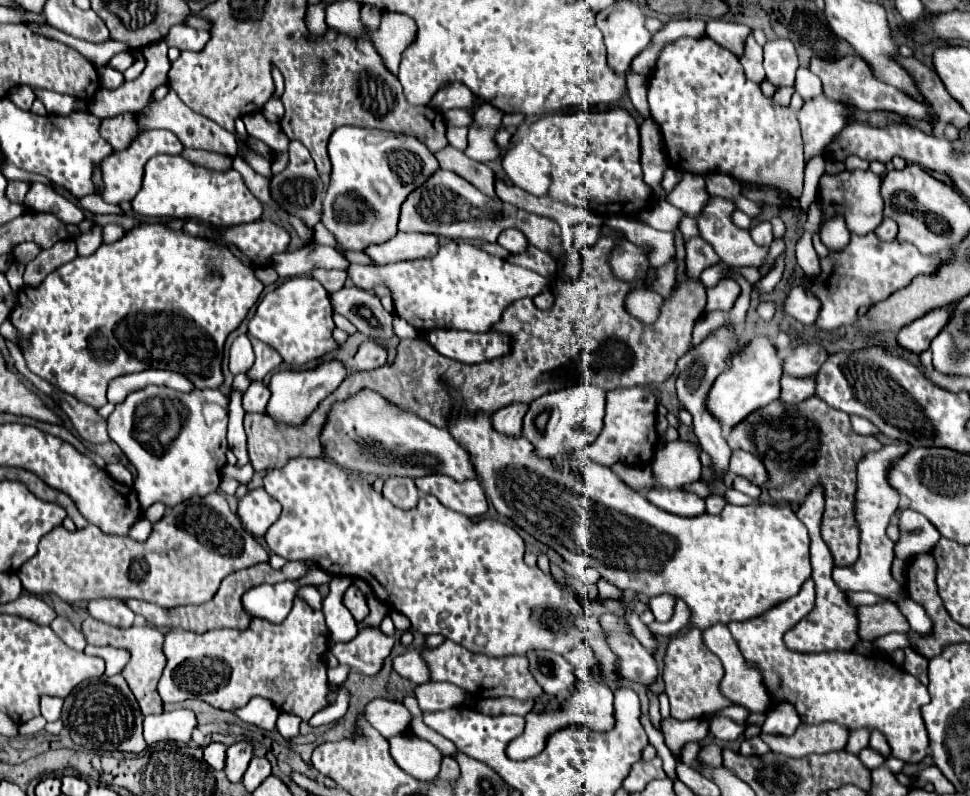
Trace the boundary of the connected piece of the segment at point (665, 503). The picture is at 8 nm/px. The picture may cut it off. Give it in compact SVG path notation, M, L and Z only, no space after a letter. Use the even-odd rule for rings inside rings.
M647 488L645 496L657 508L677 514L677 516L697 516L705 512L705 500L687 490L665 490L665 488Z

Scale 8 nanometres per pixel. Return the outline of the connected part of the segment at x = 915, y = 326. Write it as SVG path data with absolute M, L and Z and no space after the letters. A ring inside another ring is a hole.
M953 306L929 310L925 316L917 318L911 324L907 324L905 328L901 328L901 332L897 334L899 346L907 348L909 352L921 354L923 350L929 348L931 340L945 328L945 324L949 322L949 316L953 316Z

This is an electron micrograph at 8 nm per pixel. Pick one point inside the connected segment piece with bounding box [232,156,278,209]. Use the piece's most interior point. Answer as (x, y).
(258, 185)

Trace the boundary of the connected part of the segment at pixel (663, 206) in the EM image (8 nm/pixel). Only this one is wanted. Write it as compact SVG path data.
M661 200L661 204L657 204L657 208L649 208L649 212L641 212L641 216L633 216L633 218L655 230L673 232L679 226L681 216L683 216L683 212L679 208L675 208L667 200Z

